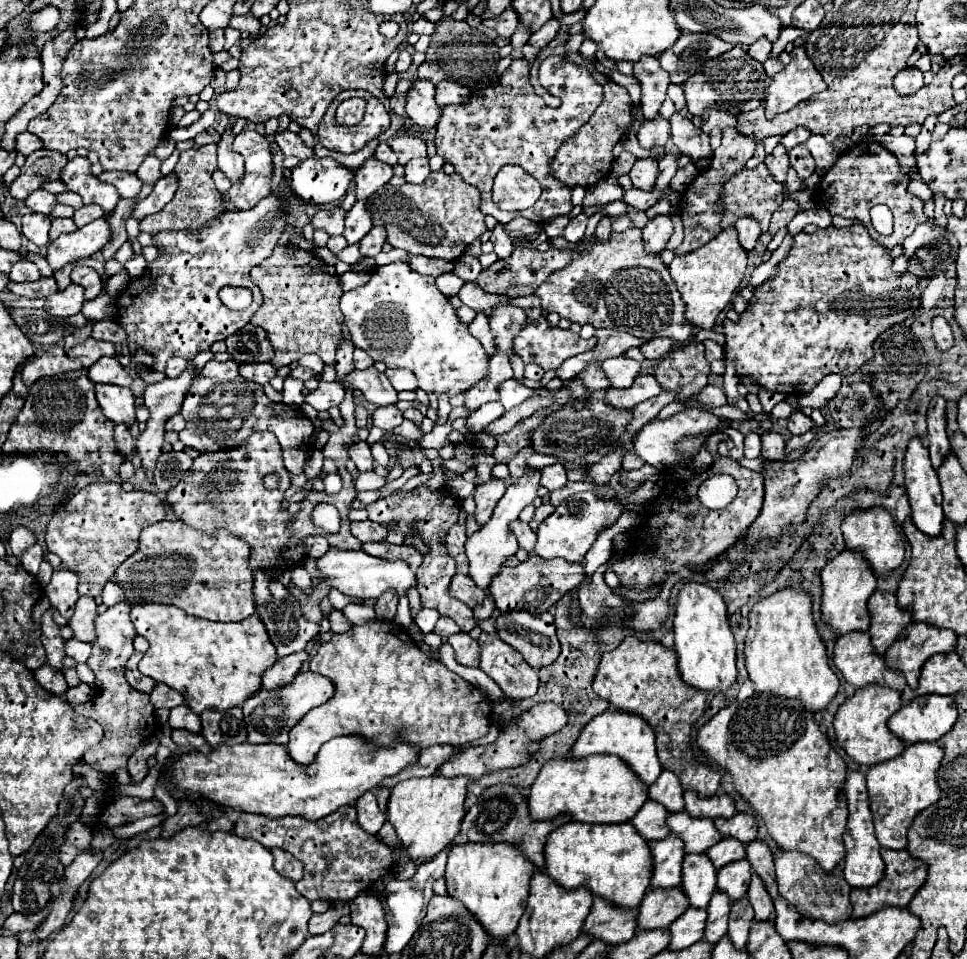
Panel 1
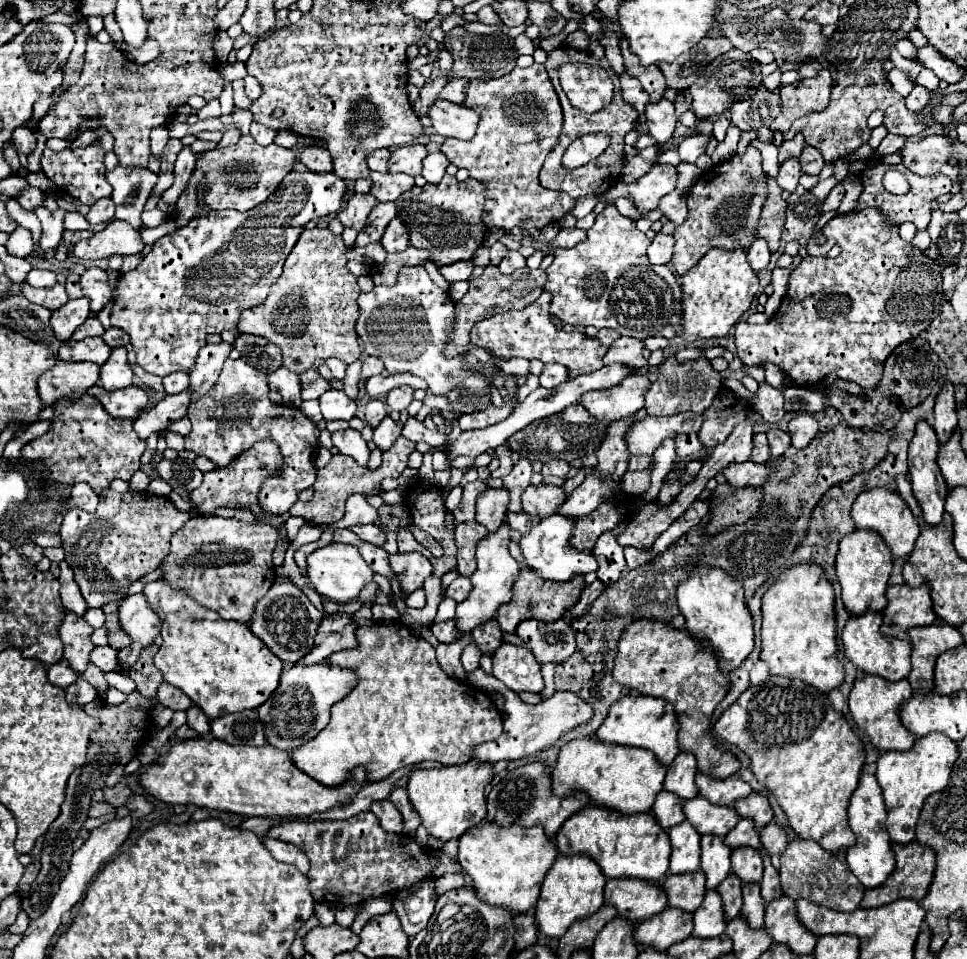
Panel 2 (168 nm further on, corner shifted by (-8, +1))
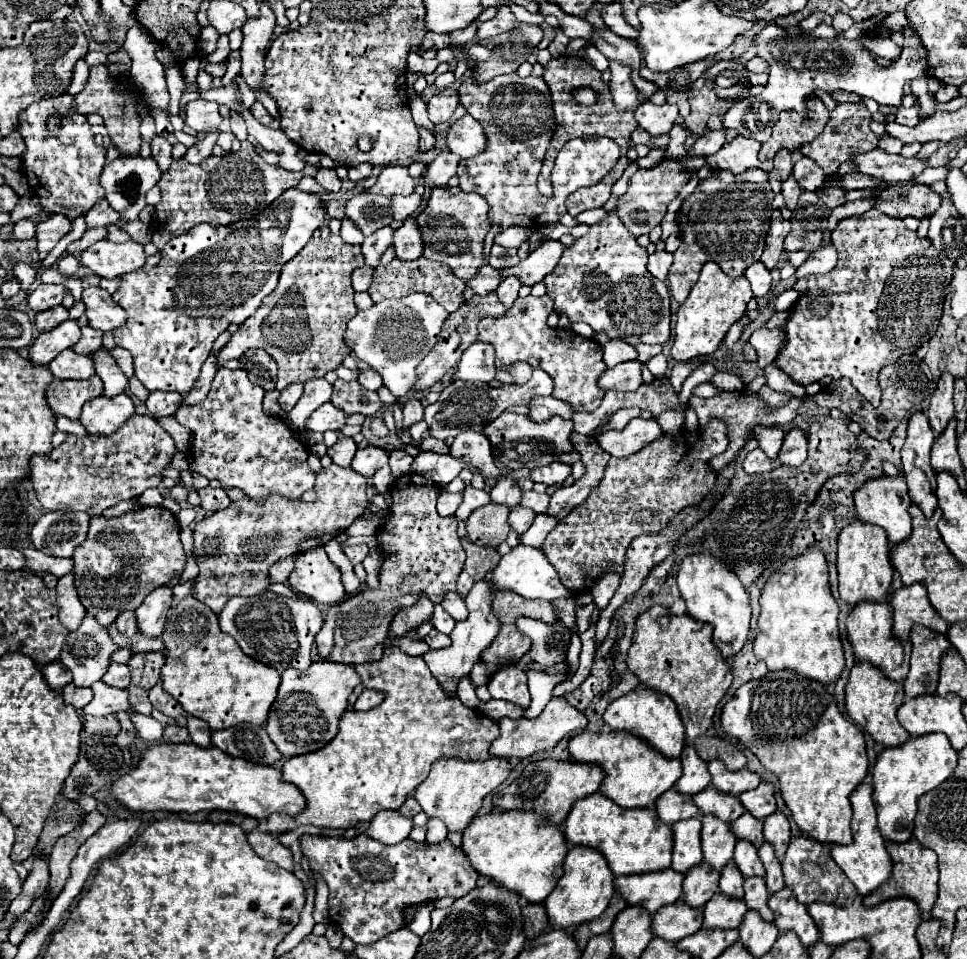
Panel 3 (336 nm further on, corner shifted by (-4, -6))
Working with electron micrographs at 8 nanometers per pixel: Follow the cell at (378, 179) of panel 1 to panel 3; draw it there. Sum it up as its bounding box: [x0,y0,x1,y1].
[391,193,421,221]

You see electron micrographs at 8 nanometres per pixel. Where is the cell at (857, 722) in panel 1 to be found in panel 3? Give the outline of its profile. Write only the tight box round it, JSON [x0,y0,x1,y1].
[845,663,909,747]

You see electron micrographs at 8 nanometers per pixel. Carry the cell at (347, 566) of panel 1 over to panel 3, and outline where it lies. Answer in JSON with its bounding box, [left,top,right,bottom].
[287,547,347,605]

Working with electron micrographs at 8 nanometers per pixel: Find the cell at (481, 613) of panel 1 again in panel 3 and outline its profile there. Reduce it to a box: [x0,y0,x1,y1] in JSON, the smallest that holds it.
[471,661,491,687]

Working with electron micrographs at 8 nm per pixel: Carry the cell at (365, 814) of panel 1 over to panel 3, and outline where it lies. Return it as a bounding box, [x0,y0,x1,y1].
[367,811,413,845]

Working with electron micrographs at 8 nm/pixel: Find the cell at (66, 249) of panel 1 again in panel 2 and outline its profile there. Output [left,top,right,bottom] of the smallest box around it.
[73,220,145,260]

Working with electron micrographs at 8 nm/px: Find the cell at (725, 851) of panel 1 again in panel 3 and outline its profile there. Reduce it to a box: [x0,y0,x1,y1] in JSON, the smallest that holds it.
[731,811,763,849]

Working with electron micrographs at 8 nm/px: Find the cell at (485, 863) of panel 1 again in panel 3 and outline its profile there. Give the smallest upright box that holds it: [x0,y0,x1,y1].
[461,811,569,903]

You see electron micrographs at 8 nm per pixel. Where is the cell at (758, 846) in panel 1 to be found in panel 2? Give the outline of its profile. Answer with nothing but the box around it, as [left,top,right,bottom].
[759,822,789,862]

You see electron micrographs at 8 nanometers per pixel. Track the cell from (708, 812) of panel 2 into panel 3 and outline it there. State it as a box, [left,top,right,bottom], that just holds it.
[693,787,745,823]

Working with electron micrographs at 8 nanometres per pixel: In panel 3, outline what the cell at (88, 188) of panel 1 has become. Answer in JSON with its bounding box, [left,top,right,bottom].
[17,93,105,221]

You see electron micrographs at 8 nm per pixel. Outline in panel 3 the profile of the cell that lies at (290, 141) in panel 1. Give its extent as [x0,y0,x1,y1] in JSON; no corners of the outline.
[315,167,341,191]

